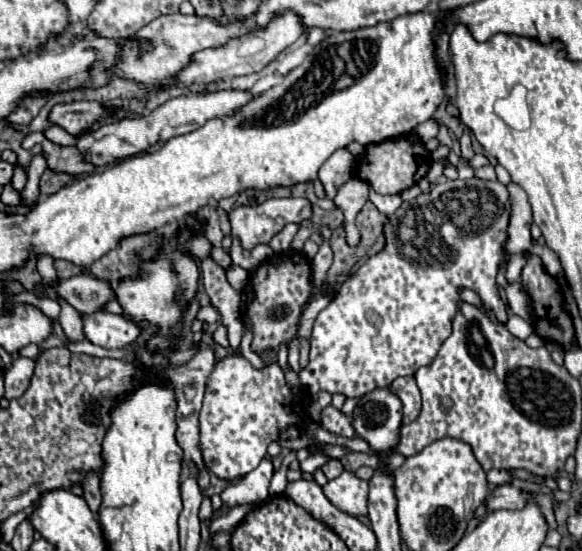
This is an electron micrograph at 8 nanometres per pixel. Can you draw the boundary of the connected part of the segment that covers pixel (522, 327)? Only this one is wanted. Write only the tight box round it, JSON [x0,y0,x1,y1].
[505,314,533,338]

